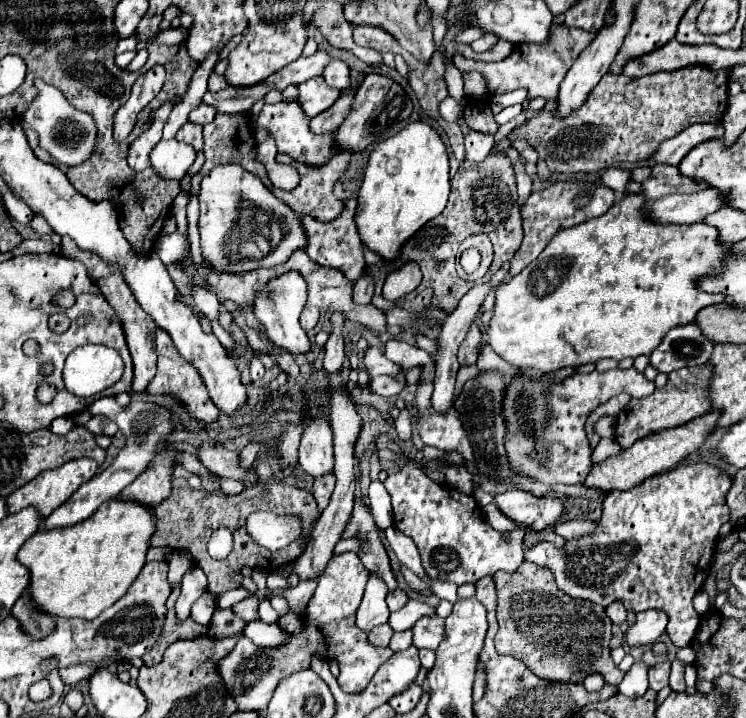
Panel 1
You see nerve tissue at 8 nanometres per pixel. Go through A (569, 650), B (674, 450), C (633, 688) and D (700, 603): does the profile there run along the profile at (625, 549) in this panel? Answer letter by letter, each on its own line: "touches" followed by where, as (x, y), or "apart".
A: touches (559, 587)
B: touches (643, 480)
C: apart
D: touches (693, 605)

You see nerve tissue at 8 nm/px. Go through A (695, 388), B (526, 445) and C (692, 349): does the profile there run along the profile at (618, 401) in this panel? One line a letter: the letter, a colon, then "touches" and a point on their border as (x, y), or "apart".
A: touches (624, 407)
B: touches (594, 409)
C: apart

